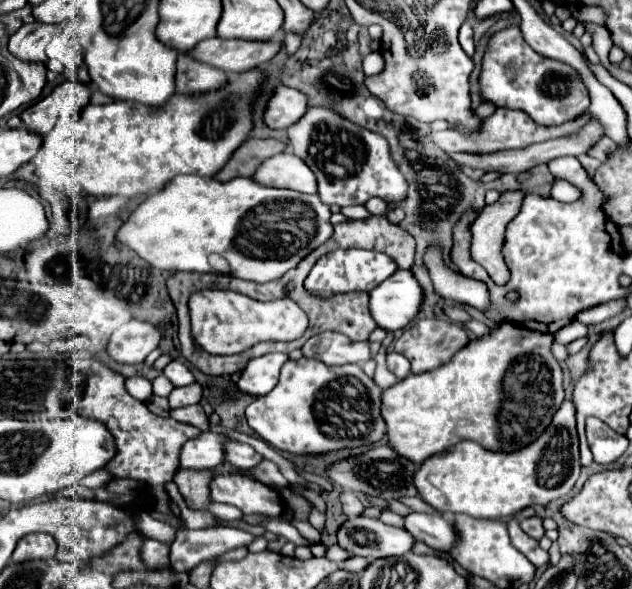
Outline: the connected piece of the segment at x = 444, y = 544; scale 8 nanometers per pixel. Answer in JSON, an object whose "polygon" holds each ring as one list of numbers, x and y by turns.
{"polygon":[[411,512,405,516,405,528,421,542,435,550,451,552,453,544,457,544,459,536,455,532,455,524,439,514,419,514]]}

